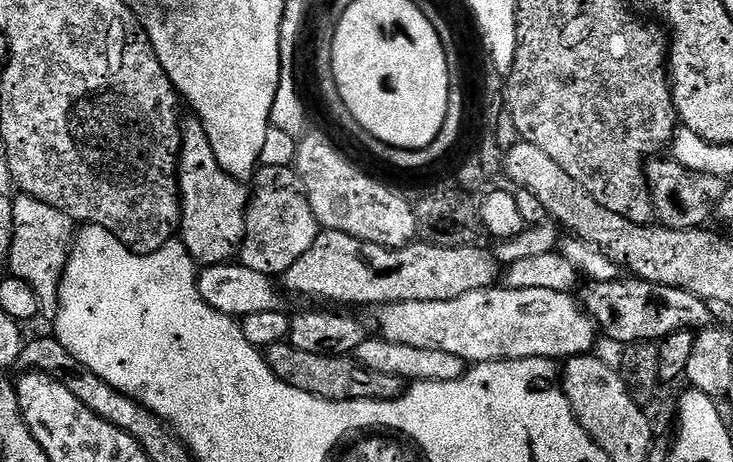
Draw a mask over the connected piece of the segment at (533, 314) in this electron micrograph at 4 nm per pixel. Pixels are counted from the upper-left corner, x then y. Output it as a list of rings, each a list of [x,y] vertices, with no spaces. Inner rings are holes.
[[[493,286],[462,294],[462,298],[450,298],[450,302],[398,302],[381,304],[376,316],[380,323],[379,335],[390,342],[406,346],[418,346],[418,350],[446,350],[446,354],[458,354],[469,365],[485,364],[495,360],[521,360],[522,358],[546,358],[557,362],[570,356],[586,356],[593,351],[598,337],[596,323],[578,303],[575,295],[558,290],[514,290]]]

